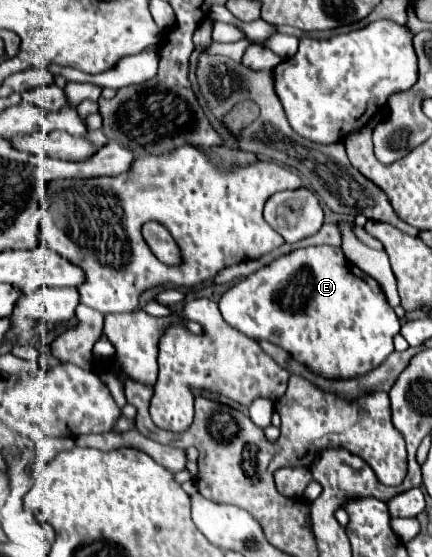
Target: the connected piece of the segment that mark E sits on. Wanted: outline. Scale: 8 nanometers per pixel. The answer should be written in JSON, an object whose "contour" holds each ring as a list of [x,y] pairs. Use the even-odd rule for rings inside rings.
{"contour":[[[318,245],[292,251],[242,279],[230,291],[232,293],[224,293],[218,303],[228,325],[256,341],[266,339],[270,343],[278,343],[290,351],[294,359],[306,363],[312,371],[324,377],[350,379],[354,375],[372,371],[392,353],[392,339],[396,333],[400,333],[400,319],[388,305],[380,285],[354,263],[350,263],[342,255],[340,247]]]}

